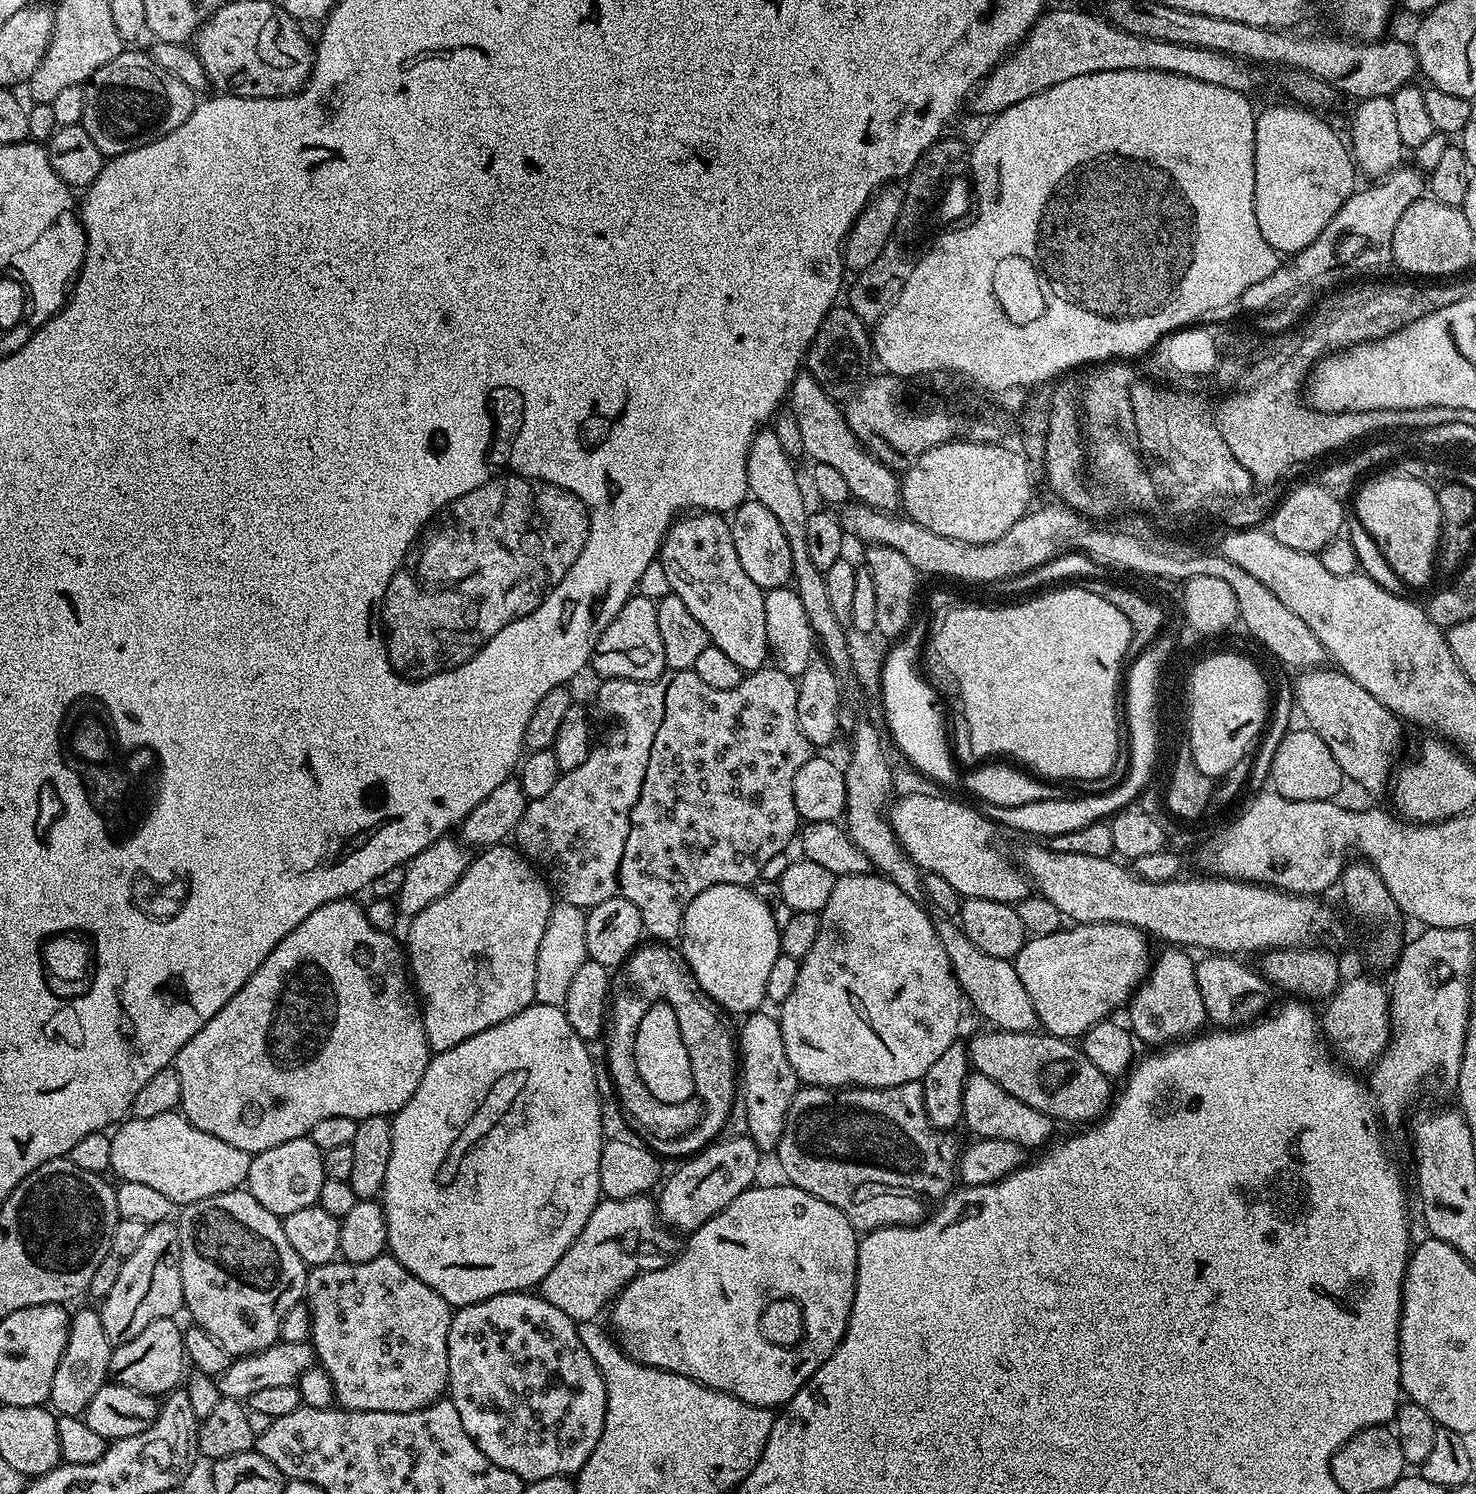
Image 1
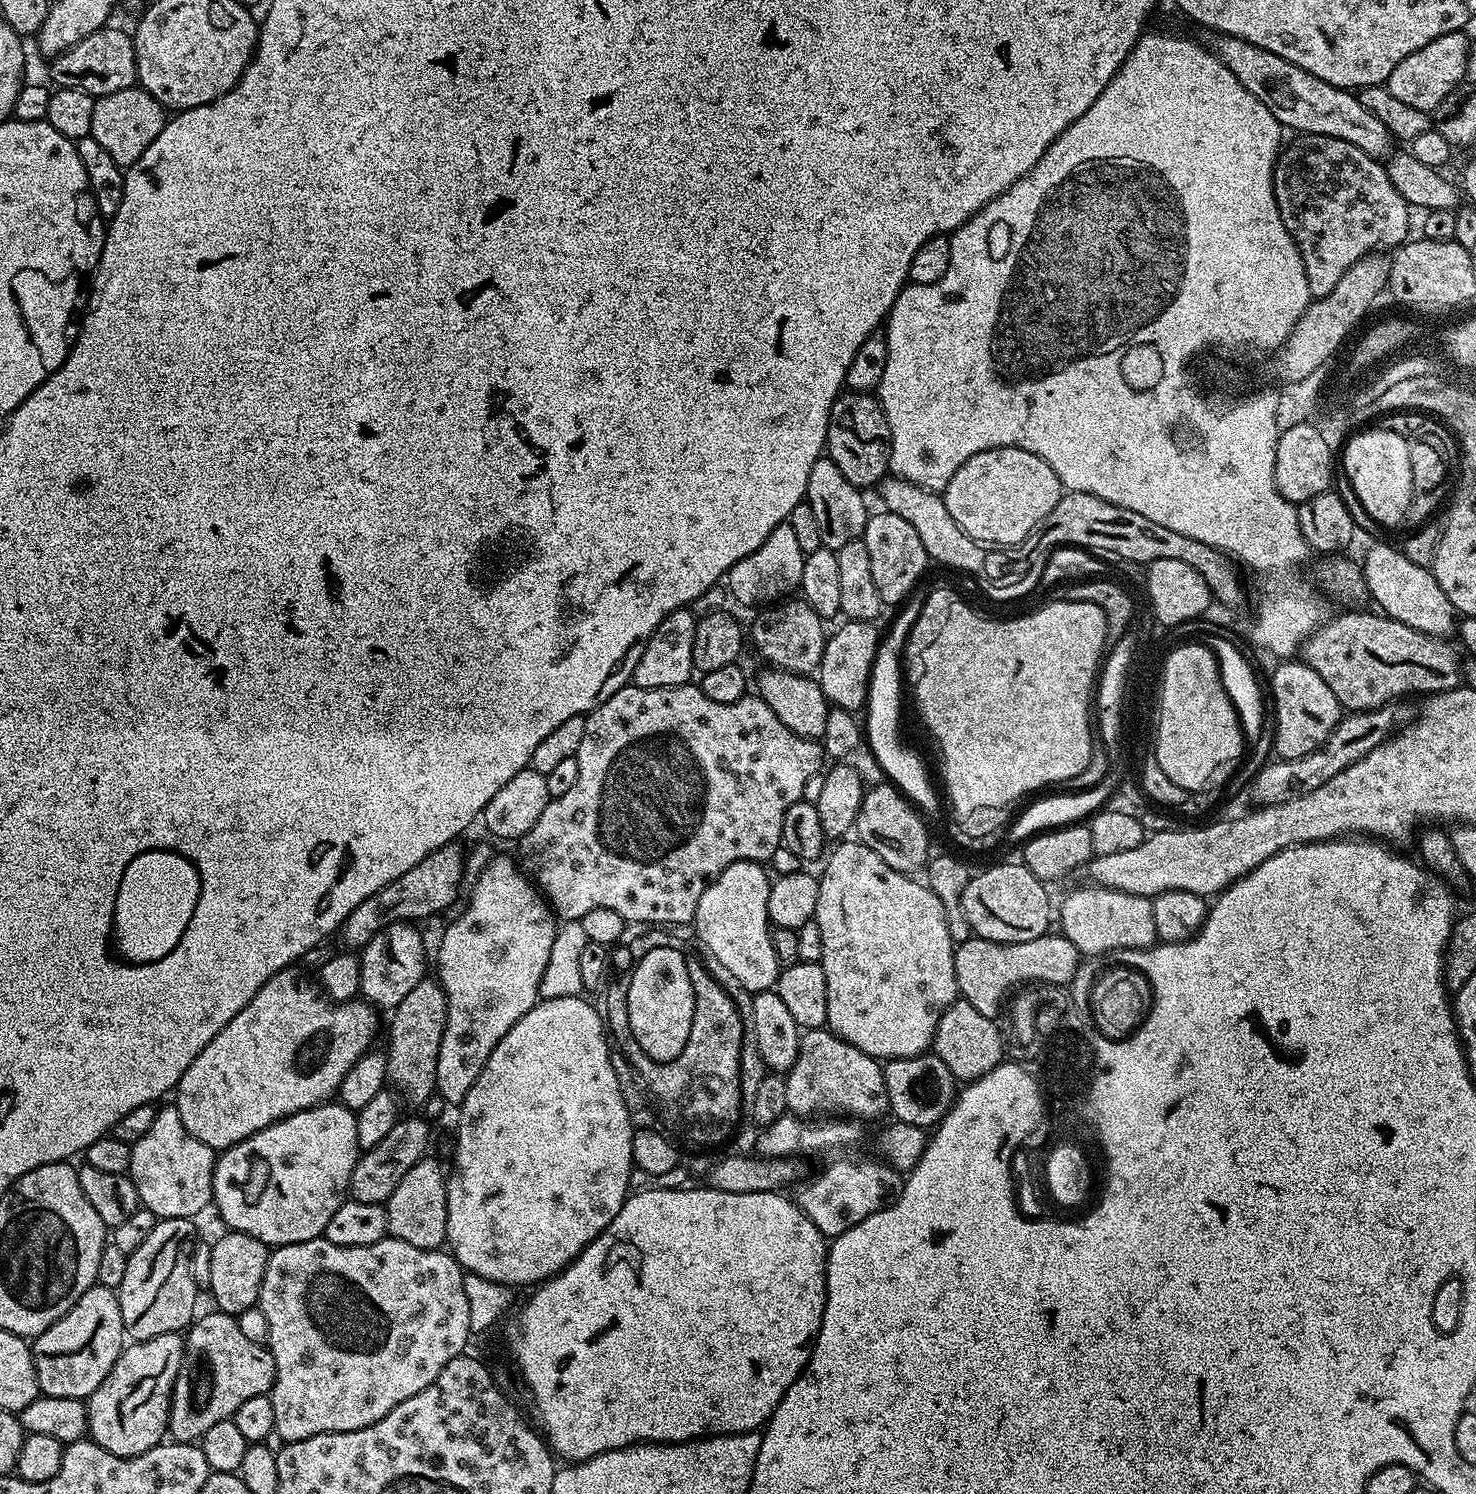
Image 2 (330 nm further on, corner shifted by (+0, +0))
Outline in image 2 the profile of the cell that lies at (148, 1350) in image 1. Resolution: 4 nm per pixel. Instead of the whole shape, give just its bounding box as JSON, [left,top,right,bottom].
[87,1332,184,1456]

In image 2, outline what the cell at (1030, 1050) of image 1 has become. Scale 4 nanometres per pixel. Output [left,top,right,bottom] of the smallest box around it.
[931,998,1006,1082]

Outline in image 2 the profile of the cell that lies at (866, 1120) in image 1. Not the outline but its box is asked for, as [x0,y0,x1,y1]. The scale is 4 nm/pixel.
[783,1027,889,1117]

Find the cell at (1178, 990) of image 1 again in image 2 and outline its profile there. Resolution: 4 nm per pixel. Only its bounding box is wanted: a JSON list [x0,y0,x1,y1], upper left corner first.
[1058,887,1157,958]

